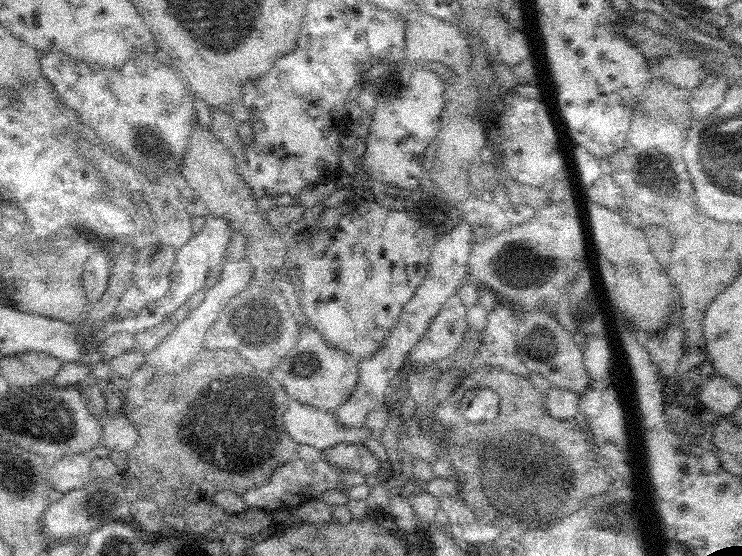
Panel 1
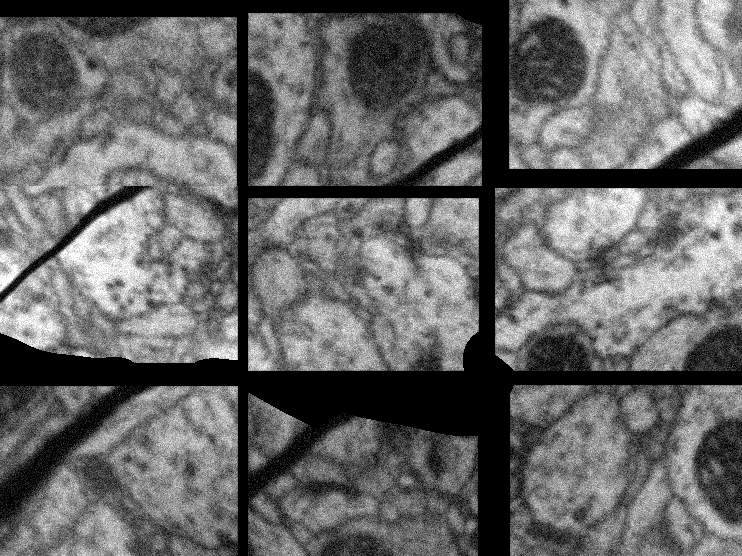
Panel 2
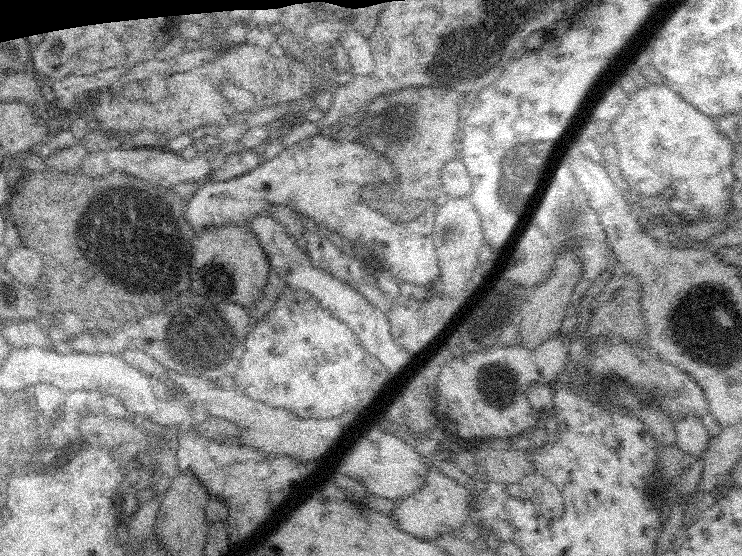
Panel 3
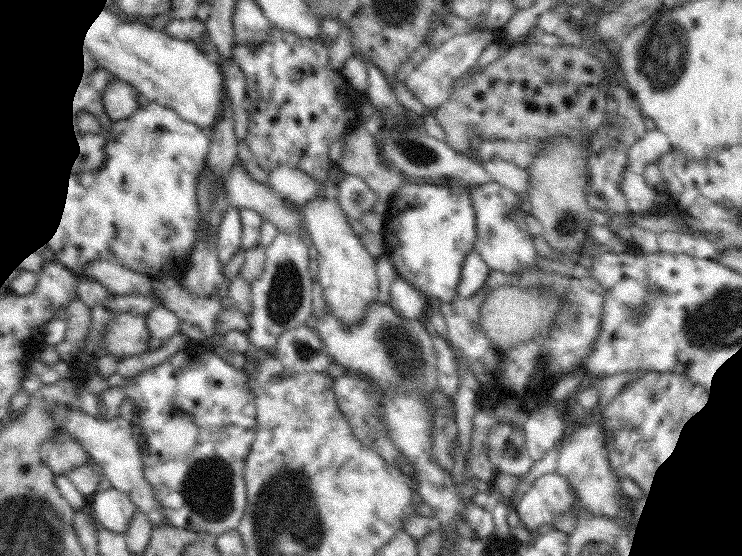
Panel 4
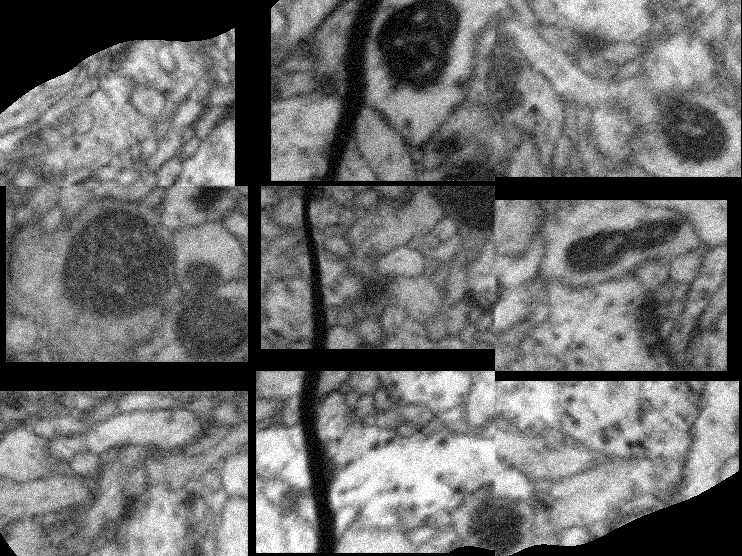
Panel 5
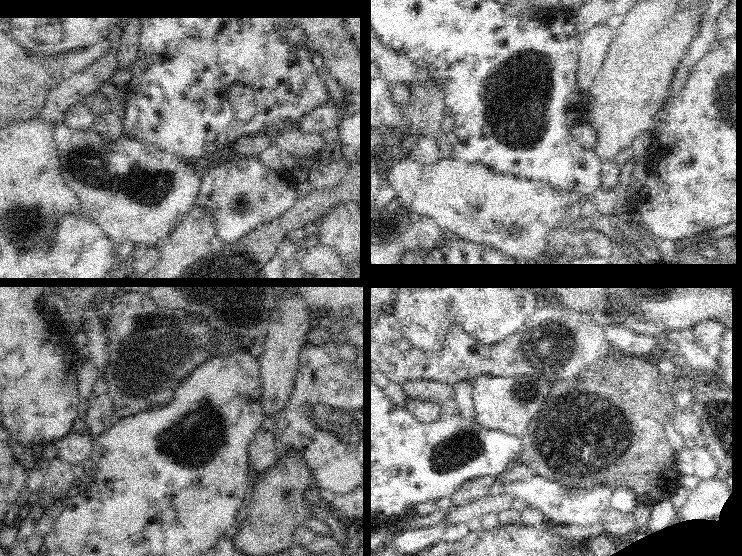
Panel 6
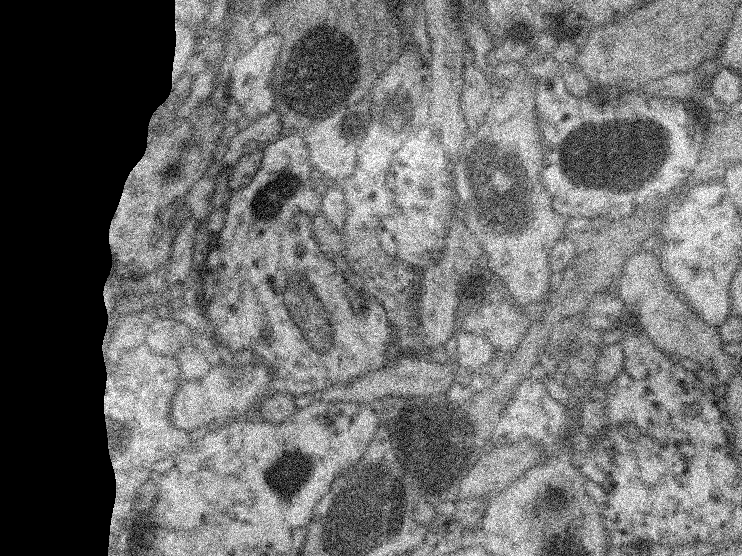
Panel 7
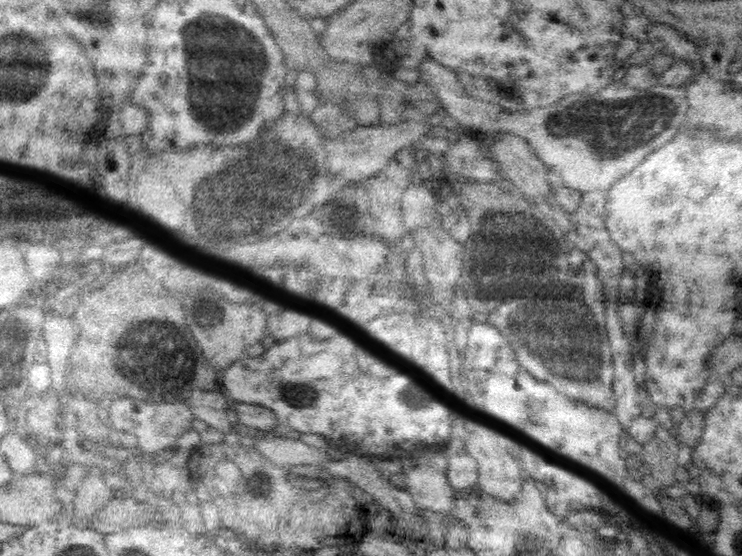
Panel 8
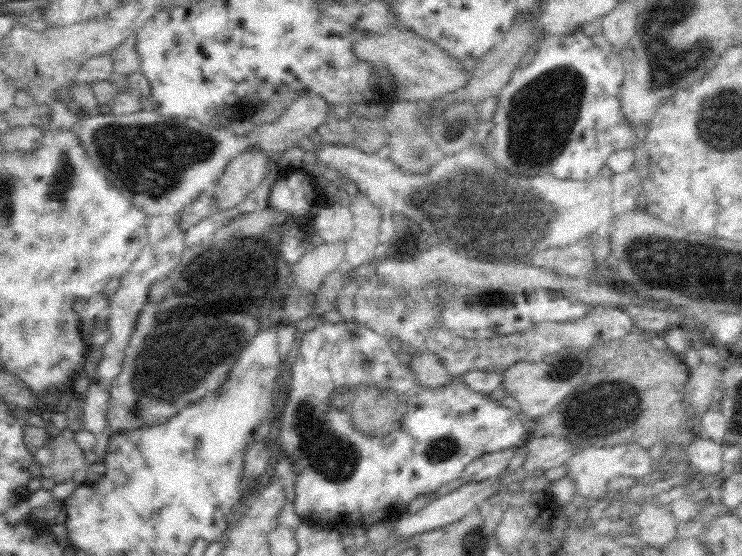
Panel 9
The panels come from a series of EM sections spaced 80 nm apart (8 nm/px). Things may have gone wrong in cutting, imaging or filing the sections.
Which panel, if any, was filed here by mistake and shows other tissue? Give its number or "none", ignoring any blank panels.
4

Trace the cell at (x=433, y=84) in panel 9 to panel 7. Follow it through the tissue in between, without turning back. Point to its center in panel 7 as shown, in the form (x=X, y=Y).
(x=673, y=324)

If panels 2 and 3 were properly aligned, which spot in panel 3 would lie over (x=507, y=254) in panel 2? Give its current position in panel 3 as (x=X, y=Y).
(x=462, y=503)

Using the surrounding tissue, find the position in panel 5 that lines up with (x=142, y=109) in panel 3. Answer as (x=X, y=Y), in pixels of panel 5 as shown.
(x=78, y=138)

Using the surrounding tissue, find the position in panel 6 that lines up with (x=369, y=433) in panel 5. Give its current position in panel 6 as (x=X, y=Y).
(x=447, y=101)

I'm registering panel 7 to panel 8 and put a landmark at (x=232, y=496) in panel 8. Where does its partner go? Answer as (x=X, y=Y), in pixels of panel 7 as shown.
(x=167, y=149)

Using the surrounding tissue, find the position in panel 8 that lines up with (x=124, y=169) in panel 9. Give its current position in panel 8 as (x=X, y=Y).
(x=631, y=141)

